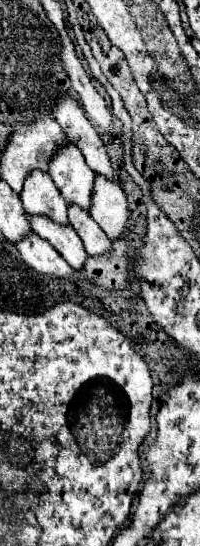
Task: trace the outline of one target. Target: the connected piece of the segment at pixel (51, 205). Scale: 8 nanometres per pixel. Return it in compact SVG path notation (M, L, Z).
M35 170L29 174L21 192L21 200L27 214L41 214L53 222L69 224L69 204L65 202L65 198L61 198L61 192L57 190L55 182L49 178L47 172Z

